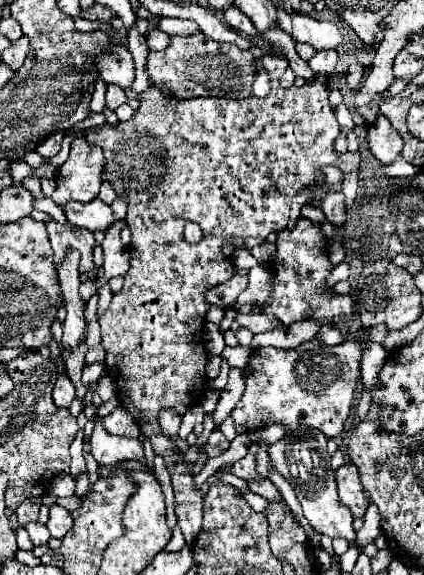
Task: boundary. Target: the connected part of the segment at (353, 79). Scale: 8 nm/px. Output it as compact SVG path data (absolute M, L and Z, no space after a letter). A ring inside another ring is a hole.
M354 64L349 67L345 76L346 83L351 89L358 89L363 78L363 67L359 64Z

